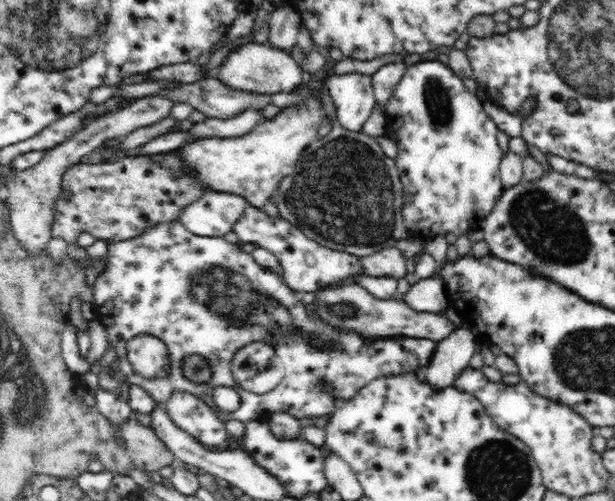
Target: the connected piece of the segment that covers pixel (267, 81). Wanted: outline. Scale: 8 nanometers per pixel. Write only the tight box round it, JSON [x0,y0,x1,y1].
[218,41,302,94]

